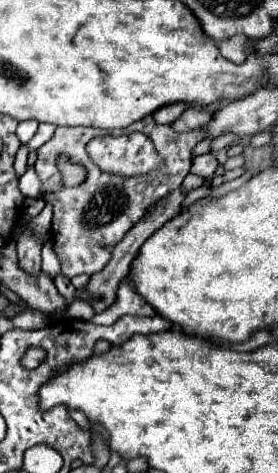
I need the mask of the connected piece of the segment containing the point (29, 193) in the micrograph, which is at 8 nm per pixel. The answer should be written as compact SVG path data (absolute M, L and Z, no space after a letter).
M32 167L26 169L26 173L20 177L20 193L24 197L40 197L40 181L36 177L36 171Z

